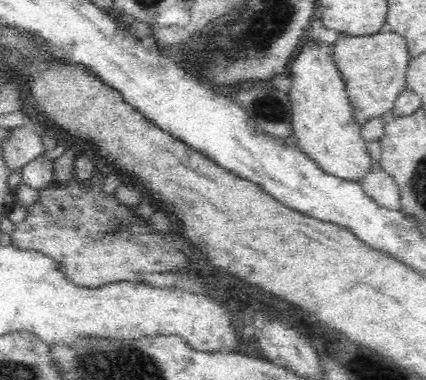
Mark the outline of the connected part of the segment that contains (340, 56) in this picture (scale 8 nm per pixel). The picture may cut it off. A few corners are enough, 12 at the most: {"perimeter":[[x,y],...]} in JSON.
{"perimeter":[[338,35],[354,119],[387,118],[406,89],[406,39]]}

